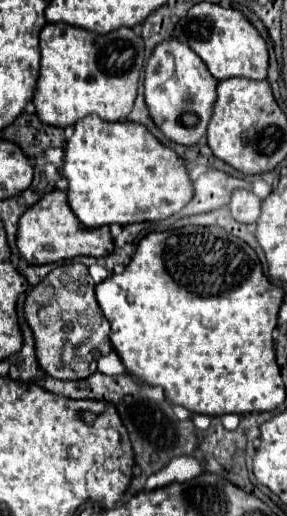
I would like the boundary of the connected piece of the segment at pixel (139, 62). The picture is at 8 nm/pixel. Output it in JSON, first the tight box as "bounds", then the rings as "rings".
{"bounds":[33,24,145,128],"rings":[[[47,24],[41,30],[41,68],[33,104],[35,114],[43,124],[67,128],[89,114],[97,114],[107,122],[127,118],[137,96],[139,70],[145,62],[145,46],[141,36],[131,28],[119,28],[107,36],[69,24]]]}

